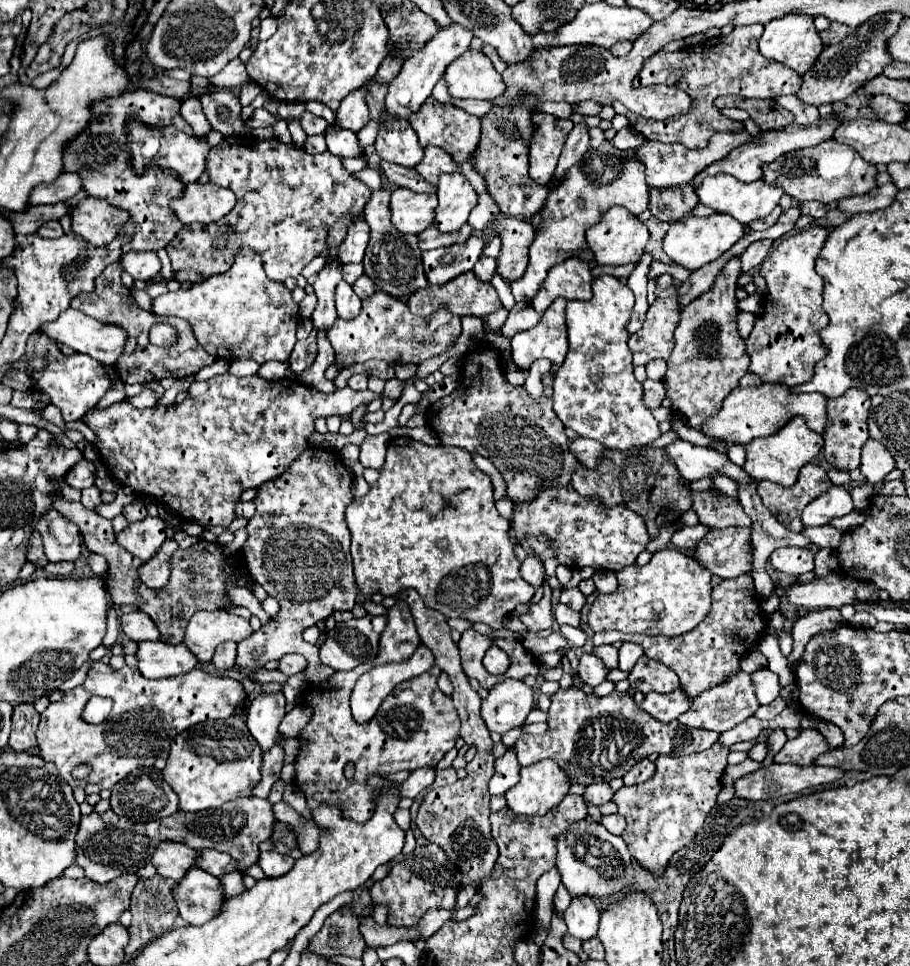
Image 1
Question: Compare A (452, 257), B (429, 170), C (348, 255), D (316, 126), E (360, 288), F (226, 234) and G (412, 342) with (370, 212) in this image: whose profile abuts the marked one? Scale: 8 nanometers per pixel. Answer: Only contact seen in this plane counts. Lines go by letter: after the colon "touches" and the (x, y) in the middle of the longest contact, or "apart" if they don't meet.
A: touches (423, 268)
B: apart
C: touches (368, 238)
D: apart
E: touches (371, 279)
F: touches (365, 204)
G: touches (391, 295)

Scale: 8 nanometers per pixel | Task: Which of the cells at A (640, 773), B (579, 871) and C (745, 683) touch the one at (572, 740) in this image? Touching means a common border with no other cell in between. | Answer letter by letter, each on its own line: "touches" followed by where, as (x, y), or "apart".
A: touches (633, 765)
B: apart
C: touches (697, 727)

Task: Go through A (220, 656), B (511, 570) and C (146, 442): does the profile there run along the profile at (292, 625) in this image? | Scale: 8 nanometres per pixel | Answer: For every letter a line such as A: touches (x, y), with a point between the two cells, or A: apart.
A: touches (236, 655)
B: touches (350, 546)
C: touches (286, 470)

